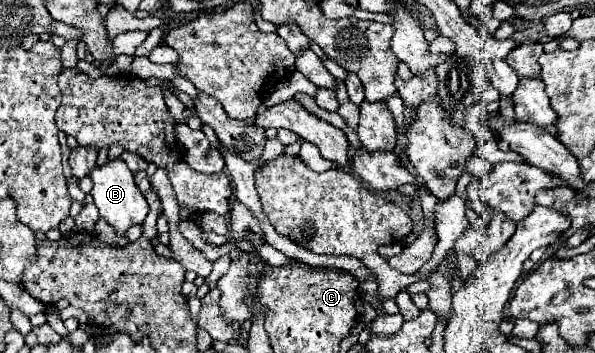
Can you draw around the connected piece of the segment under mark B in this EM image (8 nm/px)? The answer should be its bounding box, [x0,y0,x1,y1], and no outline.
[90,159,150,235]

